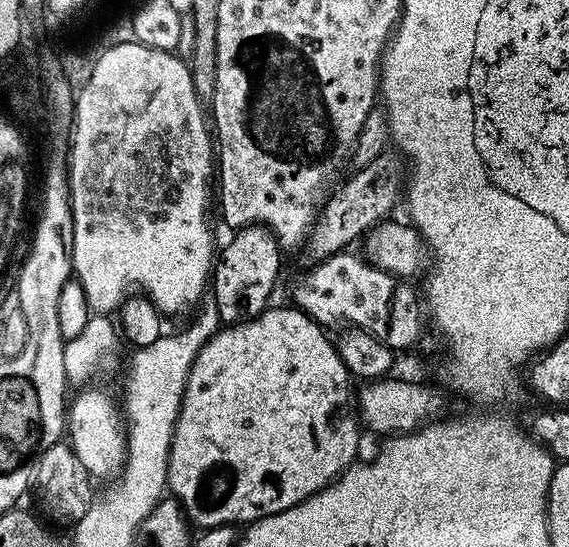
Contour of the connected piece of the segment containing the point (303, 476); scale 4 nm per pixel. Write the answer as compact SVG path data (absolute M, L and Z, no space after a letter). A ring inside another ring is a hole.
M292 305L275 306L266 308L259 316L250 318L247 322L234 322L218 329L217 333L212 334L203 344L203 348L197 353L189 369L189 379L181 397L181 411L173 429L173 443L169 449L167 490L181 503L185 517L190 523L201 530L211 530L216 526L248 524L259 518L283 512L292 506L299 506L303 500L307 500L315 492L319 492L330 482L340 478L358 461L357 449L361 446L363 430L359 425L358 415L351 405L351 394L349 398L349 382L351 383L349 369L343 364L343 360L339 360L336 345L325 335L328 333L308 314Z

